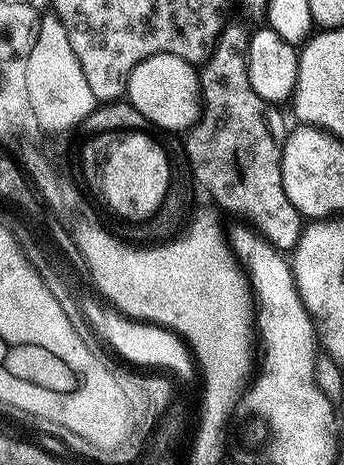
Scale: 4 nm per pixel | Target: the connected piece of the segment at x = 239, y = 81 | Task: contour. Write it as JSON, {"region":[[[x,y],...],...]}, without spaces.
{"region":[[[233,25],[224,27],[218,39],[218,46],[214,48],[209,59],[201,64],[202,114],[185,136],[186,156],[190,159],[190,169],[195,184],[202,186],[203,183],[207,193],[215,199],[213,202],[227,216],[239,215],[242,218],[239,220],[257,231],[269,246],[276,247],[283,253],[290,253],[302,235],[304,219],[298,214],[292,201],[288,201],[288,193],[284,193],[282,148],[279,140],[277,138],[274,140],[274,135],[270,132],[270,123],[266,120],[268,105],[259,97],[256,89],[252,89],[252,81],[248,81],[245,52],[250,44],[250,37],[251,32],[245,31],[242,27]]]}

